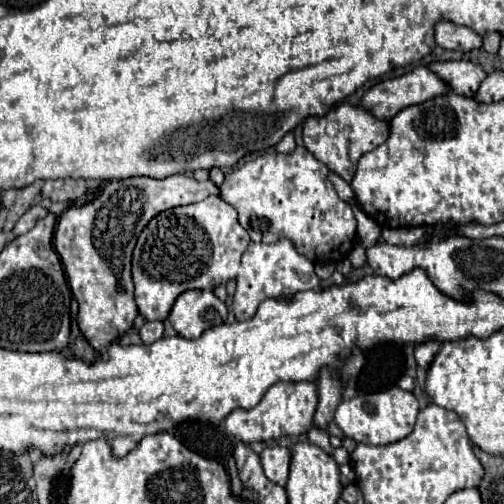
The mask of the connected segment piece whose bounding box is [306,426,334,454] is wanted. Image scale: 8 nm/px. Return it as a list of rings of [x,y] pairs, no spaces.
[[[312,426],[310,430],[308,430],[308,442],[312,442],[312,444],[316,444],[316,446],[320,446],[322,450],[326,450],[328,454],[332,454],[334,452],[334,448],[330,446],[330,442],[328,442],[328,434],[324,432],[324,430],[320,430],[320,428],[316,428],[316,426]]]

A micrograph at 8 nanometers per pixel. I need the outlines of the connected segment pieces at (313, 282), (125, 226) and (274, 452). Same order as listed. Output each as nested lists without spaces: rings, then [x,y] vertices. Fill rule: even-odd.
[[[278,240],[272,244],[250,244],[242,256],[242,272],[236,278],[236,294],[234,294],[234,314],[236,320],[248,320],[256,314],[258,304],[266,298],[292,296],[300,290],[316,290],[322,288],[318,276],[314,274],[314,264],[300,256],[290,240]]]
[[[174,174],[164,180],[126,178],[110,180],[102,194],[84,206],[70,206],[60,218],[54,232],[54,248],[64,264],[72,294],[80,306],[78,326],[96,352],[104,352],[108,344],[132,328],[138,314],[134,302],[134,284],[130,274],[130,258],[142,228],[160,212],[194,204],[206,196],[220,196],[214,182],[198,182],[184,174]]]
[[[274,446],[274,448],[264,448],[260,452],[260,460],[264,466],[266,476],[284,486],[288,480],[288,468],[290,468],[290,450],[282,448],[282,446]]]

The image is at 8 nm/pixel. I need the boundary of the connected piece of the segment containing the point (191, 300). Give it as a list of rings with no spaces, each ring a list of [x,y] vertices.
[[[188,290],[178,296],[168,316],[170,324],[182,338],[198,338],[204,330],[224,324],[226,304],[210,290]]]

